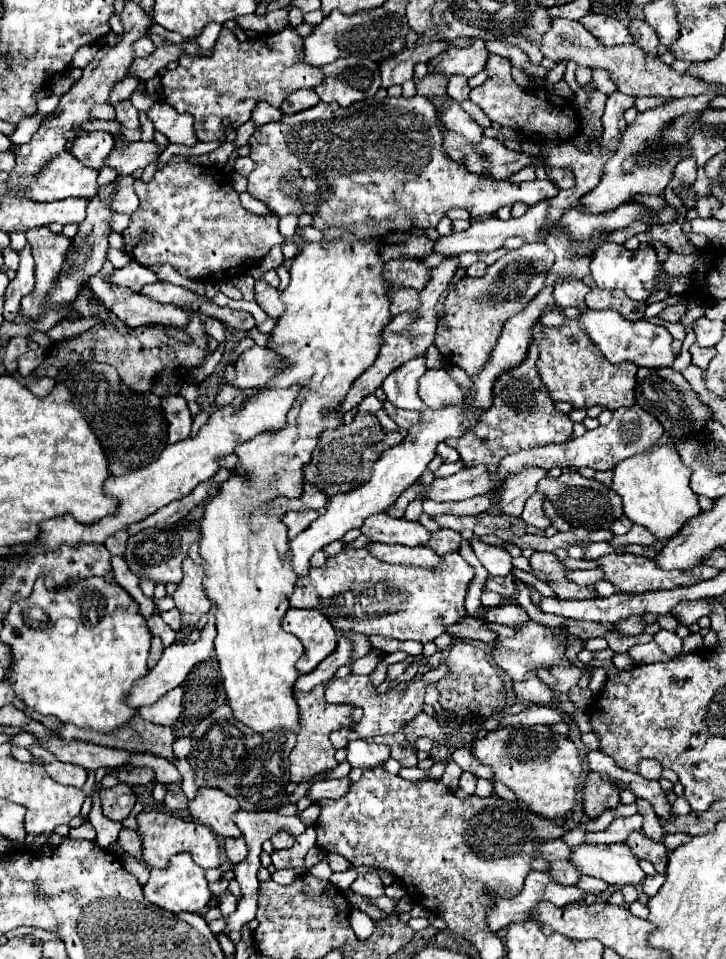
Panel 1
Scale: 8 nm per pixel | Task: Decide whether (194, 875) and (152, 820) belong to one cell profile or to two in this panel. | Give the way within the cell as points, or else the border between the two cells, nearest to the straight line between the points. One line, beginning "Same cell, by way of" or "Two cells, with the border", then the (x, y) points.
Two cells, with the border (150, 868), (164, 869), (170, 863), (171, 857), (187, 852), (191, 854), (191, 857), (195, 860), (195, 863), (199, 864), (199, 867), (206, 870)

